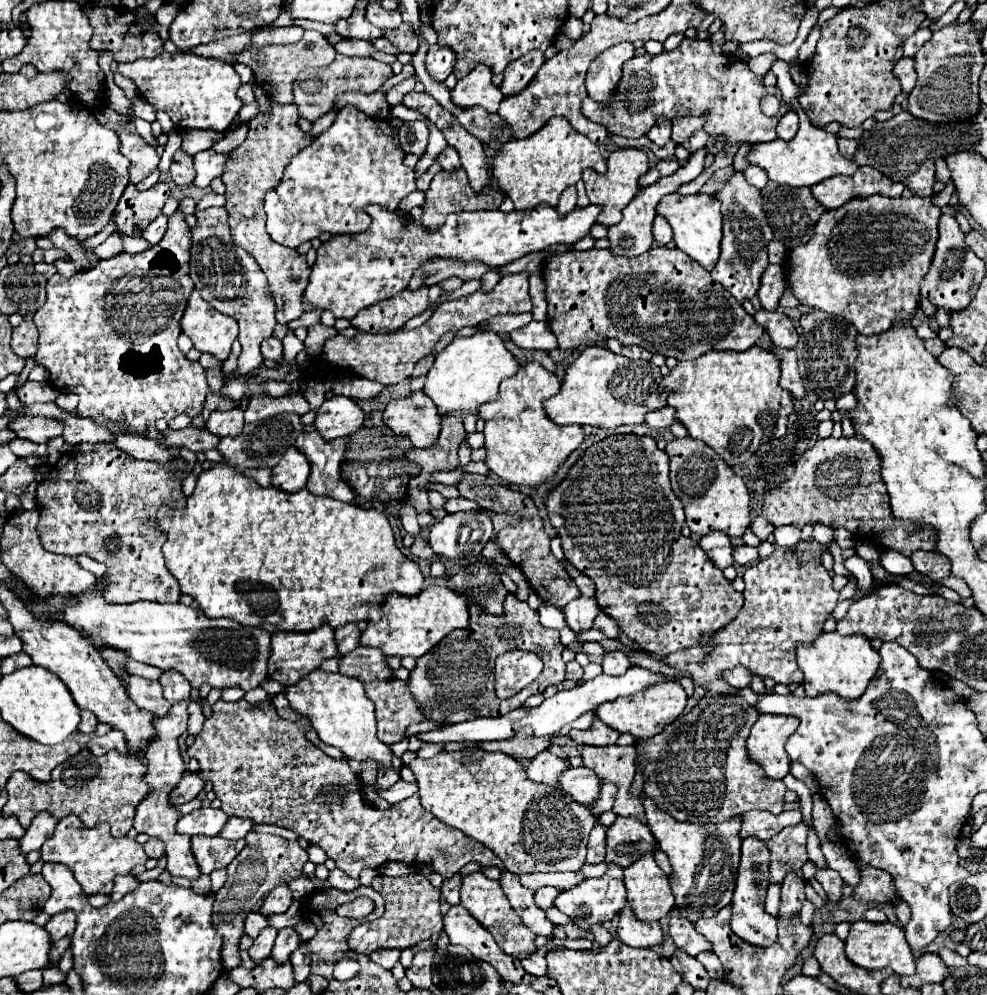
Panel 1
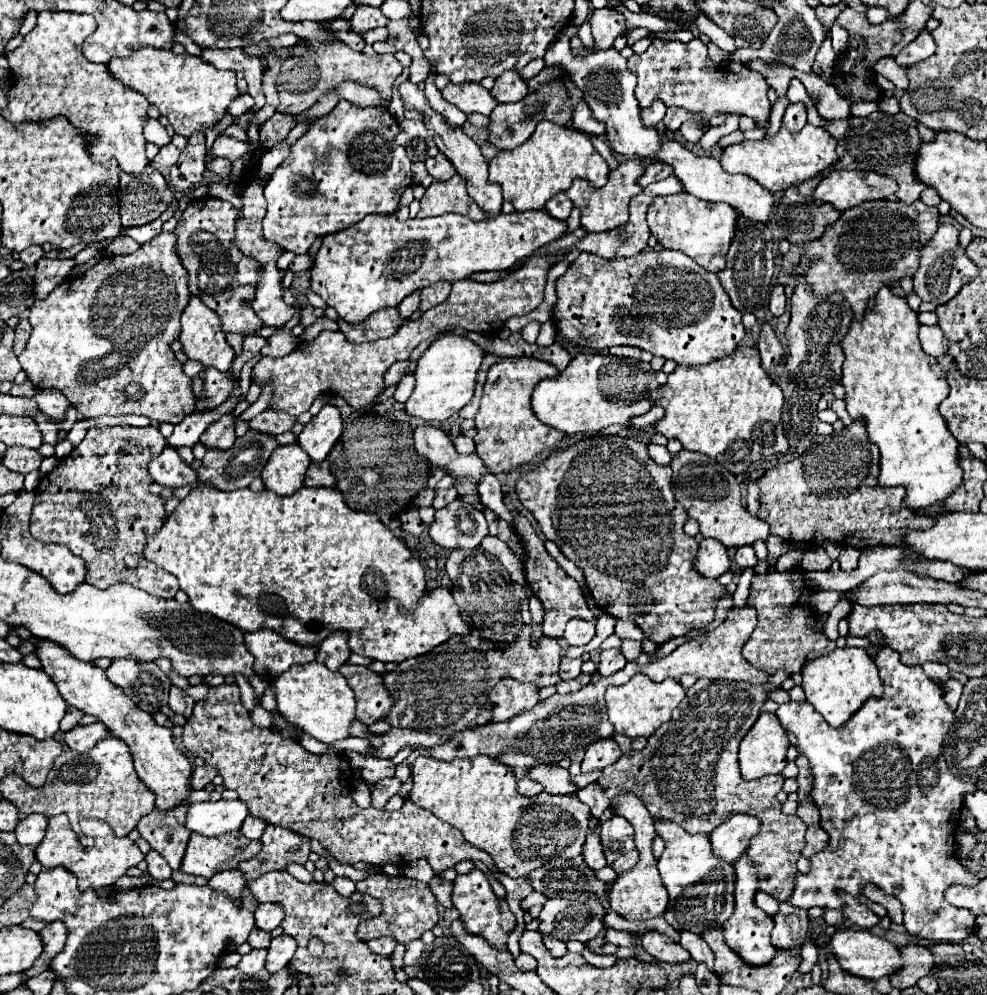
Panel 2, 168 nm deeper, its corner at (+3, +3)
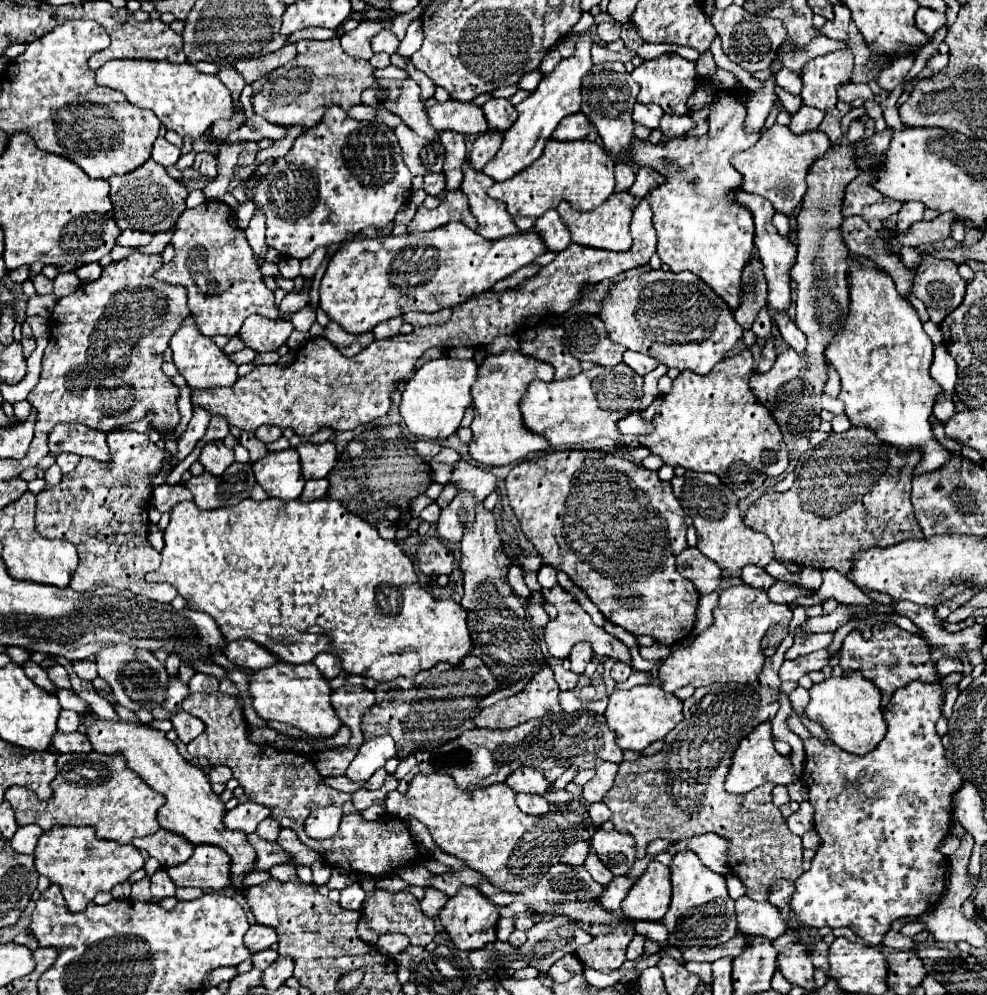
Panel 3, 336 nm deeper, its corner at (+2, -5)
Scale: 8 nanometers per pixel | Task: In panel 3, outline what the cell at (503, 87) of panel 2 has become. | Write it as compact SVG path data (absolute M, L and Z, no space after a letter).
M491 98L483 104L481 110L489 124L489 132L505 132L517 120L517 110L507 98Z

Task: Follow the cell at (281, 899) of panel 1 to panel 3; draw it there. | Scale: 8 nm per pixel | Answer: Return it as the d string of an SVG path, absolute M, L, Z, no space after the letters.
M253 924L245 934L245 946L249 946L249 950L253 954L271 948L271 944L275 944L275 942L277 942L277 934L269 926Z

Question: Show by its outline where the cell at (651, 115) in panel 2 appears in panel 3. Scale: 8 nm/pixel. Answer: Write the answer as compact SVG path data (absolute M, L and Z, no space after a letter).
M635 104L635 106L633 106L633 120L635 120L637 124L641 124L641 126L651 128L651 130L659 126L661 116L663 116L663 110L661 110L661 106L657 106L657 104L649 104L649 106L645 106L645 104Z

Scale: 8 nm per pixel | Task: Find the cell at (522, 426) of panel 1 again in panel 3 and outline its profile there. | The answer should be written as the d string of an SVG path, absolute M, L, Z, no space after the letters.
M503 350L501 354L489 354L485 358L485 362L479 366L477 380L471 386L475 418L471 422L473 438L469 442L469 454L473 460L485 466L507 466L517 460L523 460L531 452L549 448L545 438L533 432L529 434L529 430L521 424L519 400L523 398L531 380L553 380L553 374L553 366L537 358L529 358L519 350Z

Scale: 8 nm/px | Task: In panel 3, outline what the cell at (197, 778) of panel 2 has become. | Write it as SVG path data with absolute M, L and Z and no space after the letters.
M213 766L209 772L209 778L213 784L215 782L229 782L233 778L233 772L227 766Z

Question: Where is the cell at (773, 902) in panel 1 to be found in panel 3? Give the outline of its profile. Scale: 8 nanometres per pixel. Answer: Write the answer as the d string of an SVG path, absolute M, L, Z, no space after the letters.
M741 896L735 902L735 914L737 928L745 936L763 936L775 940L787 930L779 910L769 902L755 902L751 898Z

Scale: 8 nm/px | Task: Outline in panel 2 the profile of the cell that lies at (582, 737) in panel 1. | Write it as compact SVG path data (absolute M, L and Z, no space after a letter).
M602 738L586 746L584 750L584 760L582 760L582 772L592 772L592 770L602 770L608 764L614 764L620 758L620 748L614 742L614 738Z

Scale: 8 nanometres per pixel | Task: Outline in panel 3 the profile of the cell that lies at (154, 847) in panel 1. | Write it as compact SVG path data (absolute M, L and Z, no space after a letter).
M165 868L157 870L151 876L151 896L153 896L153 902L161 902L163 898L175 896L175 884L169 878L169 874L165 872Z

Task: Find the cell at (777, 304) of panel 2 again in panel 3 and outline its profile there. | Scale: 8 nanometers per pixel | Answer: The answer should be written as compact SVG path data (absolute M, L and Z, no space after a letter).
M779 312L779 314L775 316L775 322L777 322L777 326L779 326L781 338L783 338L793 350L797 350L799 354L803 354L803 352L805 352L805 334L801 334L801 330L799 330L799 328L789 320L789 316L783 314L783 312Z

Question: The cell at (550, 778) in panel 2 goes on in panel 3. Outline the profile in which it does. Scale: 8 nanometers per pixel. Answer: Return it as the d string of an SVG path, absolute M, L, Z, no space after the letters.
M521 768L509 774L505 784L515 792L527 792L527 794L543 794L551 784L545 780L545 776L539 770L533 768Z

